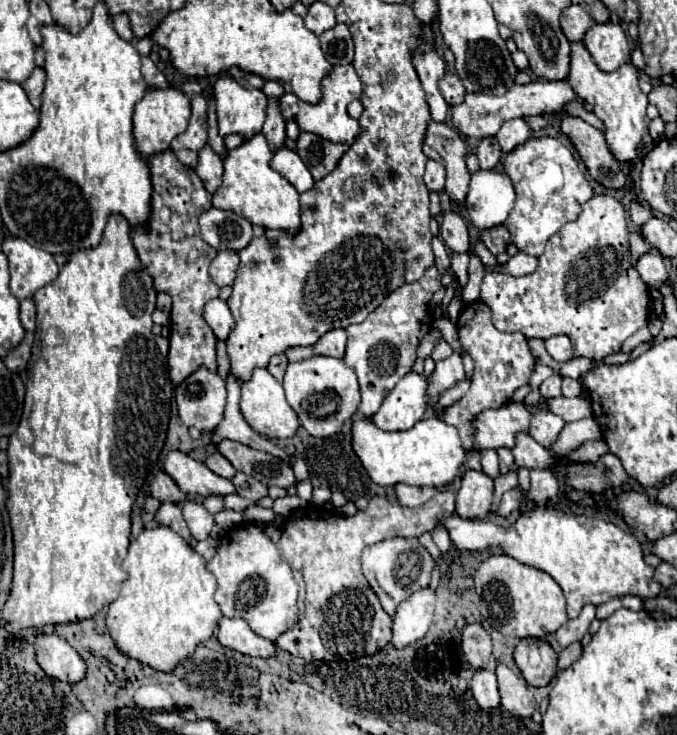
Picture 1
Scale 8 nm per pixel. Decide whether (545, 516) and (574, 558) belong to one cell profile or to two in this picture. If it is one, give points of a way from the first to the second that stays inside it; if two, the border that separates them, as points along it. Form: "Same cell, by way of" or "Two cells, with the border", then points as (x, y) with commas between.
Same cell, by way of (554, 524), (557, 550)

